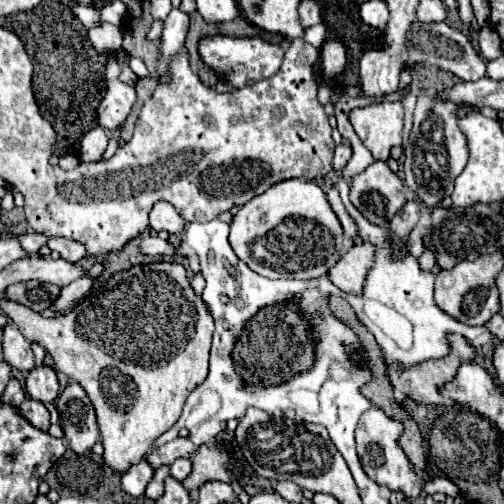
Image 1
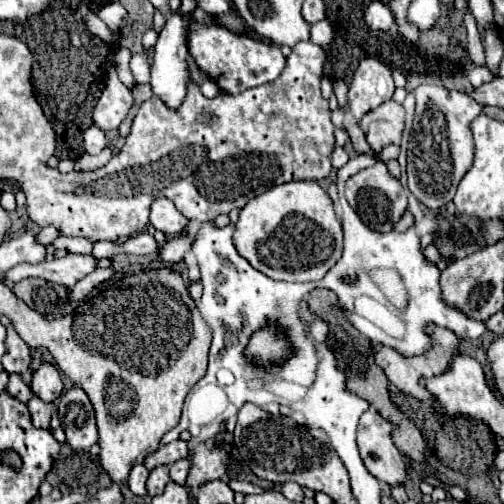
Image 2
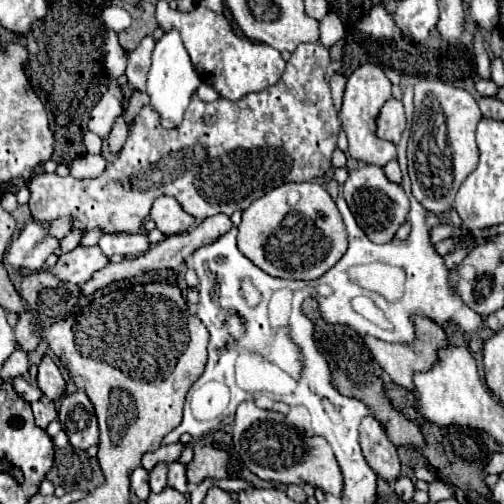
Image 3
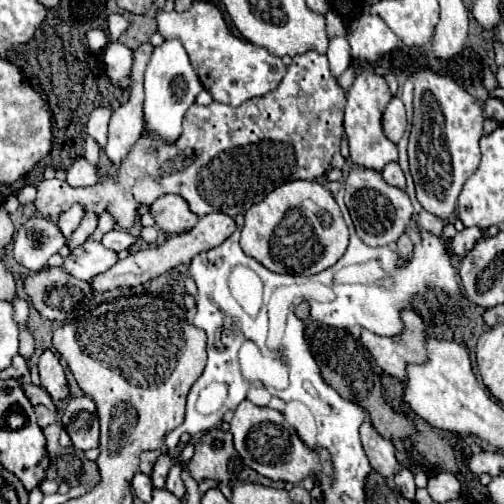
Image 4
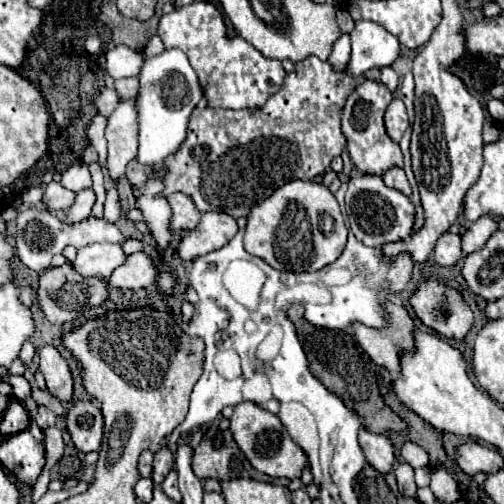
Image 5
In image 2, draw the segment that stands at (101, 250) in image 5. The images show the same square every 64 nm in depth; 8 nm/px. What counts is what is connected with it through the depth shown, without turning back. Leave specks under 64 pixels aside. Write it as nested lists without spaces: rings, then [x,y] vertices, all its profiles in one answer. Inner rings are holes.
[[[66,254],[62,258],[54,258],[52,262],[44,260],[40,264],[18,264],[10,268],[2,278],[8,284],[16,284],[24,278],[46,278],[54,284],[74,286],[78,280],[88,276],[92,270],[96,270],[98,258],[92,254]]]

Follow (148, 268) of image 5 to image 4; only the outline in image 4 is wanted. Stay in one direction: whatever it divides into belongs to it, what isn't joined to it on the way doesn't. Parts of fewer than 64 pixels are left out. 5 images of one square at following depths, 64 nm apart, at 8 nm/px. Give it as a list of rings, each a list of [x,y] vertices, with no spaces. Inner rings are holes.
[[[212,212],[212,214],[208,214],[208,216],[202,216],[192,230],[168,238],[160,248],[134,250],[128,258],[116,262],[108,272],[96,276],[96,278],[92,280],[92,288],[94,288],[96,292],[106,292],[106,290],[114,290],[114,288],[134,288],[134,286],[146,284],[146,282],[154,280],[156,276],[168,272],[170,268],[178,266],[178,264],[188,264],[196,254],[206,252],[208,248],[216,248],[216,244],[222,244],[228,236],[232,236],[234,230],[236,230],[234,218],[230,218],[230,216],[224,214],[224,212]]]

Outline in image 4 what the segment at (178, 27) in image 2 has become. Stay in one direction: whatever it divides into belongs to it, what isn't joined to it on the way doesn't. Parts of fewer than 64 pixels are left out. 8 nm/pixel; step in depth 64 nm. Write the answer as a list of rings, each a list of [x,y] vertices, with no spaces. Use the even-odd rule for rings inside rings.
[[[168,40],[162,46],[156,46],[144,72],[144,130],[160,142],[176,142],[182,132],[184,114],[196,102],[200,92],[202,84],[190,66],[184,46],[178,40]]]

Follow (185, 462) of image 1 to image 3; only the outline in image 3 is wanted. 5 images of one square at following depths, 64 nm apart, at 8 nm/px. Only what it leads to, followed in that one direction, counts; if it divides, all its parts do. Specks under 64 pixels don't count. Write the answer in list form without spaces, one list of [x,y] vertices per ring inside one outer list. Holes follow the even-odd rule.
[[[172,462],[168,470],[168,486],[186,494],[188,492],[188,482],[186,482],[186,466],[180,462]]]

